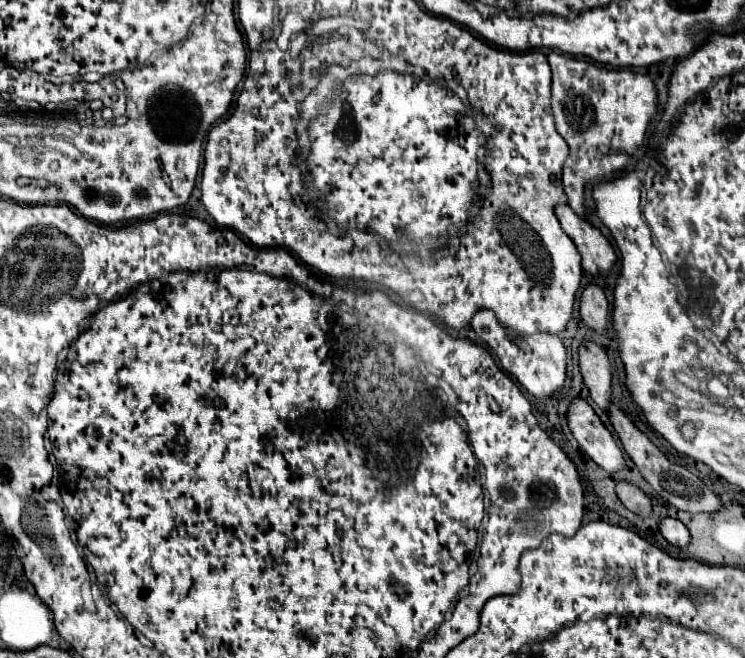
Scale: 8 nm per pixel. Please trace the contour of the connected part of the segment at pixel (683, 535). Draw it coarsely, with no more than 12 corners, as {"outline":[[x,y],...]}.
{"outline":[[673,517],[659,519],[659,533],[677,547],[691,539],[689,529]]}

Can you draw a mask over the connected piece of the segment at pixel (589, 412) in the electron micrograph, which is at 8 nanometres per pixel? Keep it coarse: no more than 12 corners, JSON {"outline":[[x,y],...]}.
{"outline":[[573,399],[567,425],[607,473],[625,461],[585,399]]}

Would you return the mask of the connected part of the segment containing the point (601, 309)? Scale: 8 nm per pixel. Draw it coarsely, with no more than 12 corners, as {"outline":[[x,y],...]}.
{"outline":[[587,283],[579,299],[583,323],[603,333],[609,303],[603,289]]}

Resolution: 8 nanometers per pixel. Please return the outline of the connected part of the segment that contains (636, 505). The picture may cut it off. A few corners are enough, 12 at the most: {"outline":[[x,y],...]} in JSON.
{"outline":[[615,483],[619,501],[633,513],[649,517],[651,499],[633,483]]}

